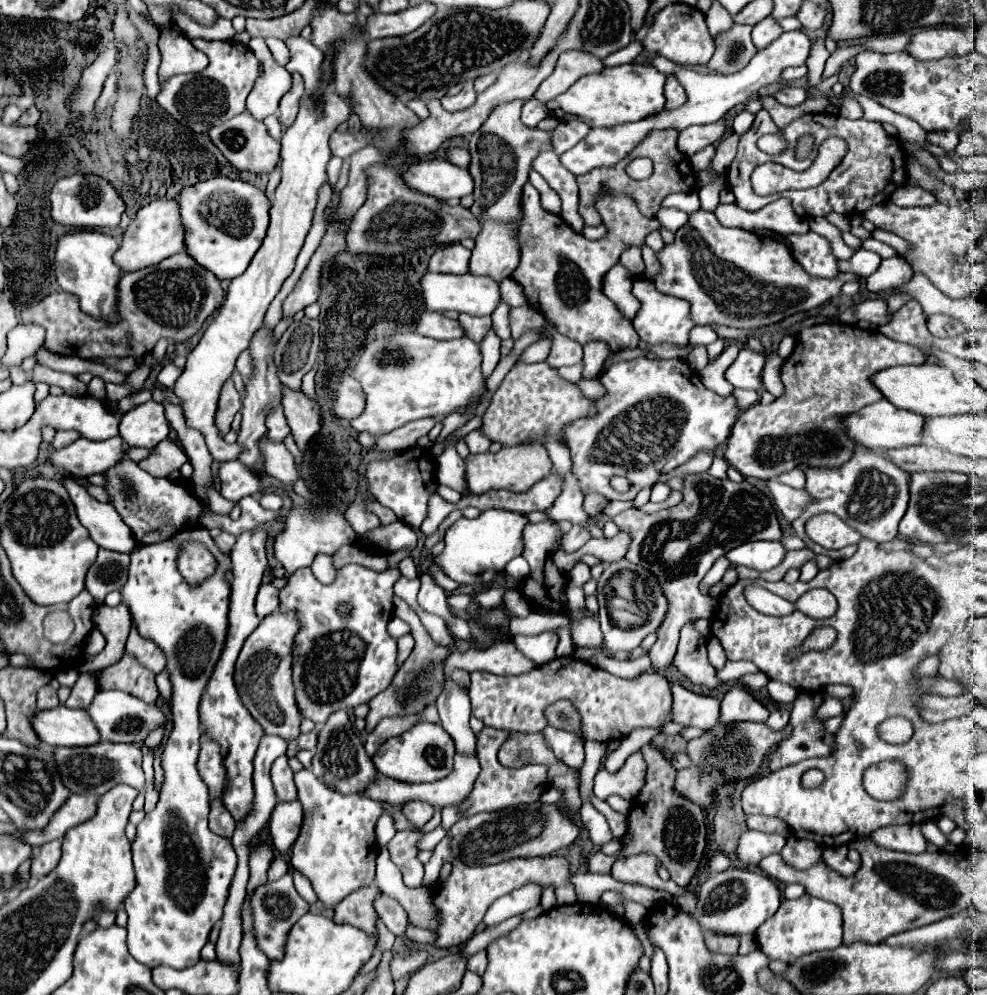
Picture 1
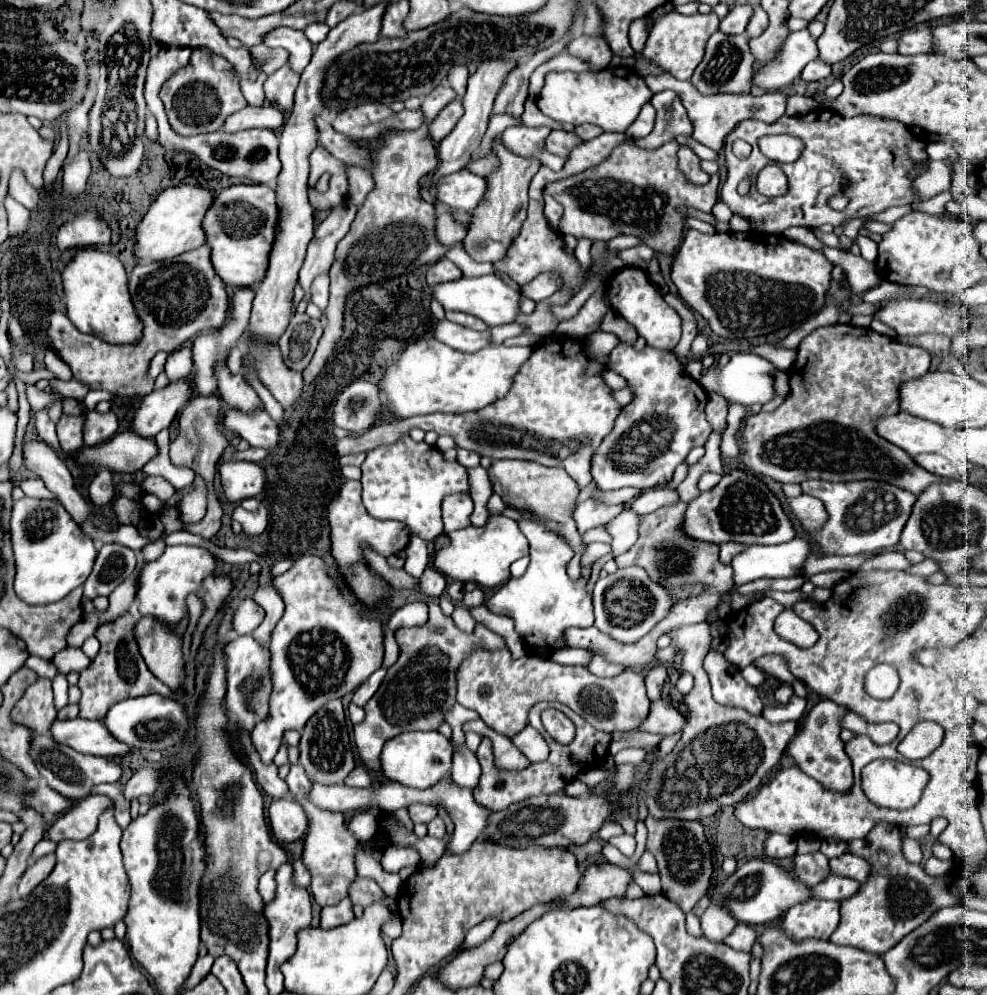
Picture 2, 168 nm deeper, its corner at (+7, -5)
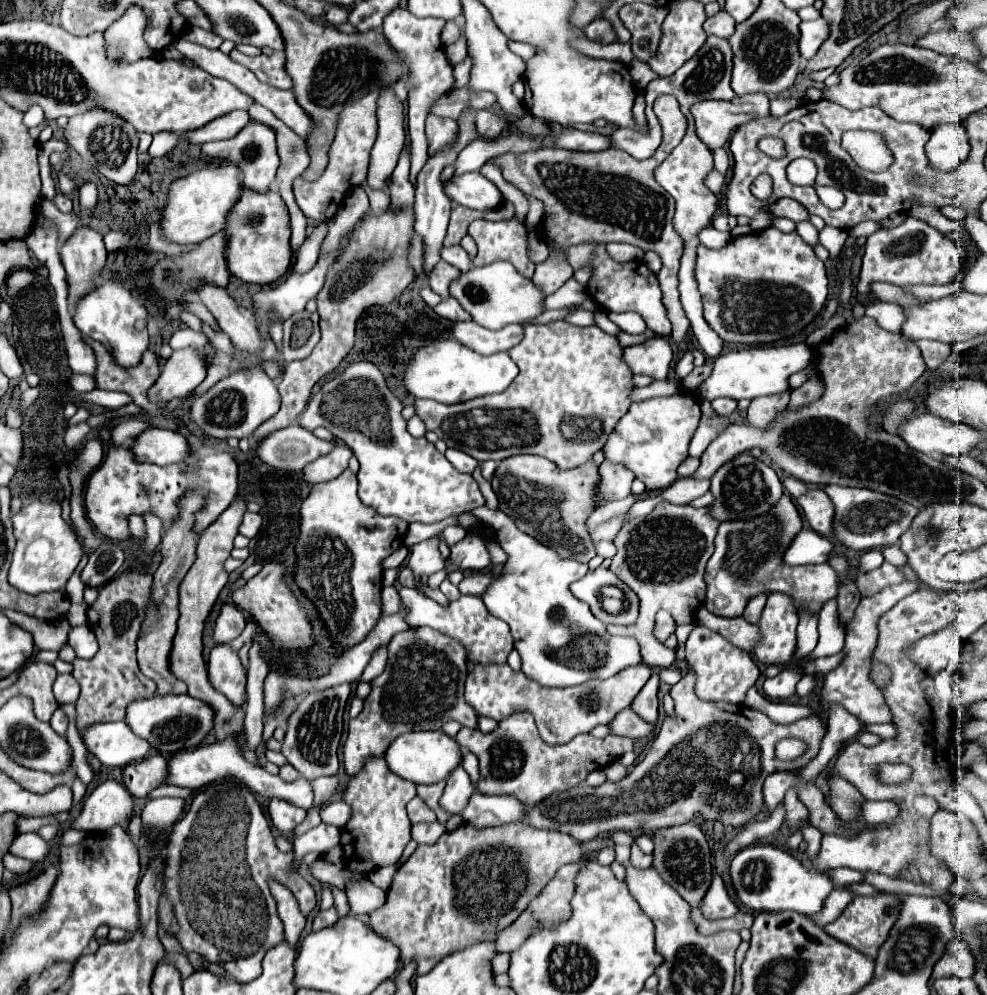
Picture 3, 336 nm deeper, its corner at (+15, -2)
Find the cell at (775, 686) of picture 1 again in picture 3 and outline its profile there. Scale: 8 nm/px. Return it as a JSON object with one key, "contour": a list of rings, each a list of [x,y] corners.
{"contour":[[[795,667],[795,669],[787,669],[781,675],[767,679],[765,681],[765,695],[771,699],[789,699],[795,695],[795,687],[801,681],[801,677],[805,675],[803,667]]]}

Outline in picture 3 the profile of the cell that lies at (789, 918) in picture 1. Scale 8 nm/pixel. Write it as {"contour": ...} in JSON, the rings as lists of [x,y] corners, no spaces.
{"contour":[[[833,889],[831,891],[831,895],[827,897],[827,901],[825,901],[825,907],[821,909],[821,913],[817,913],[817,915],[813,915],[811,919],[819,925],[819,927],[825,927],[827,923],[831,923],[833,919],[837,919],[839,915],[841,915],[841,911],[853,901],[853,891],[849,891],[849,889]]]}

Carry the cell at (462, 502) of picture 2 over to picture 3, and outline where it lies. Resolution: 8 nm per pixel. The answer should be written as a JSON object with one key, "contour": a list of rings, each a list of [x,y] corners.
{"contour":[[[447,527],[445,531],[443,531],[443,541],[447,543],[447,547],[453,547],[455,543],[459,543],[463,537],[467,535],[467,531],[463,529],[463,527]]]}

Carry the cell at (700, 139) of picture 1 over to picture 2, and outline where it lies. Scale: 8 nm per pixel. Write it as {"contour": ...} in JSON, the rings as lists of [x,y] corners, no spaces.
{"contour":[[[665,74],[665,76],[657,76],[657,78],[645,78],[645,82],[649,84],[649,88],[653,92],[663,92],[663,90],[673,90],[679,94],[683,106],[687,108],[687,114],[689,114],[689,120],[693,124],[693,138],[697,142],[701,142],[703,146],[719,152],[723,148],[723,142],[725,142],[725,136],[741,122],[741,120],[747,120],[747,118],[757,118],[757,120],[763,120],[763,122],[775,122],[779,120],[785,110],[787,110],[787,96],[783,92],[765,92],[763,96],[751,96],[751,94],[745,94],[745,96],[737,96],[737,94],[711,94],[711,96],[705,96],[701,94],[689,80],[677,80],[673,78],[671,74]]]}

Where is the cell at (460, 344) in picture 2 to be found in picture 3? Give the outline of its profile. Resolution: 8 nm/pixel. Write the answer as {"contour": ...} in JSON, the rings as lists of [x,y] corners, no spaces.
{"contour":[[[475,321],[455,323],[453,337],[463,343],[465,347],[481,353],[481,355],[493,355],[501,351],[509,351],[523,339],[523,327],[521,325],[505,325],[499,331],[491,331],[481,327]]]}

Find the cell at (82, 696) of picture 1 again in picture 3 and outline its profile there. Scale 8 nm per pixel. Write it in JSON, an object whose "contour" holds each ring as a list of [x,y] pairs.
{"contour":[[[57,709],[55,713],[53,713],[53,717],[51,717],[51,727],[59,733],[59,735],[65,735],[67,733],[67,725],[69,725],[69,719],[67,719],[67,715],[61,711],[61,709]]]}

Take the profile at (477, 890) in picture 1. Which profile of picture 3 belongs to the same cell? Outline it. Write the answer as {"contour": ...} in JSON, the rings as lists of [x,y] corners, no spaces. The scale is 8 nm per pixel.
{"contour":[[[463,823],[455,831],[443,833],[435,845],[419,845],[415,849],[407,863],[397,869],[393,885],[387,891],[387,901],[369,913],[369,925],[401,949],[401,961],[417,959],[417,975],[423,975],[445,955],[463,951],[479,941],[495,941],[501,929],[509,927],[525,911],[563,865],[579,863],[583,855],[581,841],[561,831],[541,831],[527,823],[481,829]]]}

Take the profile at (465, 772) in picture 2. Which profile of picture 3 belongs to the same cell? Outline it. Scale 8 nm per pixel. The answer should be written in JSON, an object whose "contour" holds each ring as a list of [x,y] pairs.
{"contour":[[[457,769],[449,775],[447,787],[443,791],[443,797],[439,799],[439,805],[443,811],[451,815],[461,815],[471,793],[473,793],[473,785],[469,781],[469,775],[465,773],[465,769]]]}

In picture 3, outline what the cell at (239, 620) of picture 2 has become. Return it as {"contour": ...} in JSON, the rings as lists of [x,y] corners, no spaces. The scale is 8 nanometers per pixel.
{"contour":[[[227,603],[221,609],[221,615],[217,617],[215,629],[213,629],[213,641],[215,643],[231,643],[233,639],[237,639],[245,629],[245,617],[243,611],[233,605]]]}

